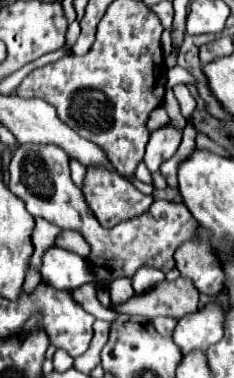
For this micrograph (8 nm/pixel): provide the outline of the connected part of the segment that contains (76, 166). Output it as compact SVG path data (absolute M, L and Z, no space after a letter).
M70 159L69 165L73 183L75 183L77 187L81 187L85 178L86 168L84 166L80 166L82 164L76 159Z

